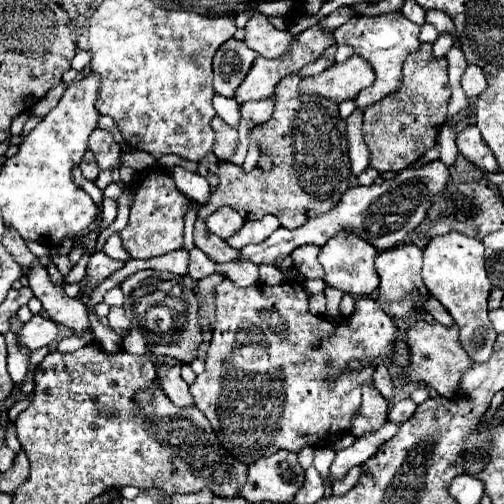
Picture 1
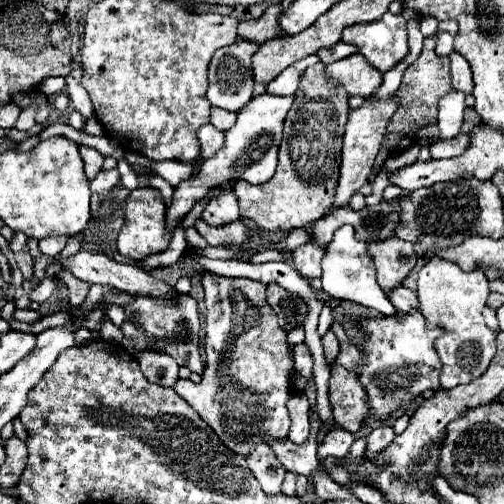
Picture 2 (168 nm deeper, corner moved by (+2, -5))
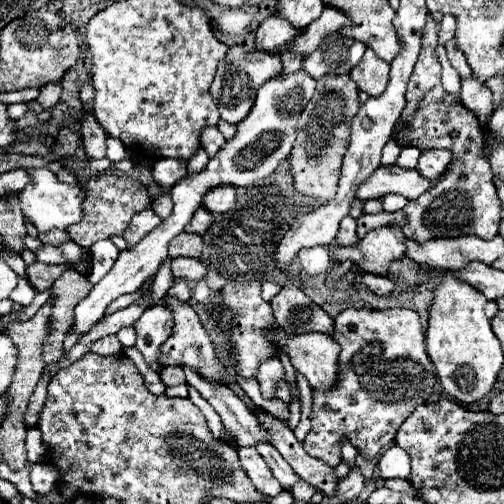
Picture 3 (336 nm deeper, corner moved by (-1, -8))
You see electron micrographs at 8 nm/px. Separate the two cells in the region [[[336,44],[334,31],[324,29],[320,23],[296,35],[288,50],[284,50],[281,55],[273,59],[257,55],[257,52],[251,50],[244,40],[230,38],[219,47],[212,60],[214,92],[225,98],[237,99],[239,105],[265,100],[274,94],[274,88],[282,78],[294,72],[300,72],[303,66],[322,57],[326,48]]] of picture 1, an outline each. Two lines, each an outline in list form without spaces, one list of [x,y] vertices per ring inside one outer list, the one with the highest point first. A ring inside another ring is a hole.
[[[320,23],[307,28],[304,32],[294,37],[288,50],[284,50],[281,55],[273,59],[258,55],[249,69],[249,73],[247,73],[242,84],[237,88],[235,99],[237,99],[239,105],[242,105],[246,102],[270,98],[274,94],[274,88],[276,88],[282,78],[286,78],[286,76],[294,72],[300,72],[303,66],[322,57],[326,48],[336,44],[336,41],[334,41],[334,31],[324,29]]]
[[[230,38],[222,44],[212,60],[212,85],[216,95],[235,99],[237,88],[257,56],[257,52],[251,50],[244,40]]]

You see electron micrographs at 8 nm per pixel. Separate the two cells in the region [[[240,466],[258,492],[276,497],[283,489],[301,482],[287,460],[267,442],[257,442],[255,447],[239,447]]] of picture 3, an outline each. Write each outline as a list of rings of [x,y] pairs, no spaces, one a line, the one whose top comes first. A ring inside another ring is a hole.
[[[257,442],[255,447],[260,453],[260,457],[264,458],[269,471],[280,481],[283,489],[295,487],[297,483],[301,482],[300,476],[297,476],[292,467],[289,467],[287,460],[282,457],[280,452],[276,451],[274,446],[267,442]]]
[[[239,447],[237,453],[241,468],[258,492],[268,497],[276,497],[282,492],[283,486],[269,471],[268,465],[264,458],[260,457],[256,447]]]

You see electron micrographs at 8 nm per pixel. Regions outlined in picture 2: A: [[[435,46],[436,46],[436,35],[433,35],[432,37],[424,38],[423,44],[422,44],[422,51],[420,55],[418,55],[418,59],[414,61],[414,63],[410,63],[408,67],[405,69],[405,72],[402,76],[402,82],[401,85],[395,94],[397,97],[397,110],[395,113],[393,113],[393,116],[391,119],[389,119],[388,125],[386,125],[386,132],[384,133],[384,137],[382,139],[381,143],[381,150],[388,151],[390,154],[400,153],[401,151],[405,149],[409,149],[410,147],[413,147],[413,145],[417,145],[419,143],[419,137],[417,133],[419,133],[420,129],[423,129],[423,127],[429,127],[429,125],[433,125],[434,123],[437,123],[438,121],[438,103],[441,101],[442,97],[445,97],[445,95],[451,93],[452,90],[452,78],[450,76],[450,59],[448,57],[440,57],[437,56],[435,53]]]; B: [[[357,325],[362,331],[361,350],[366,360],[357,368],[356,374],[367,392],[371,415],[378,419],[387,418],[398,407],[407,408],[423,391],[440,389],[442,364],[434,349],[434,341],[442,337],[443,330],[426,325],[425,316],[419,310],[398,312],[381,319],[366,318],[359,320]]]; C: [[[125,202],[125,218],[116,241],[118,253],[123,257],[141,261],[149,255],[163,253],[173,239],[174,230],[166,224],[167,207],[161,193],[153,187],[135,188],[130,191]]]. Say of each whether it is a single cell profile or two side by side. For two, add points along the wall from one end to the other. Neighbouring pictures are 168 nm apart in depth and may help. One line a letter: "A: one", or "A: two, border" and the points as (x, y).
A: one
B: one
C: one

